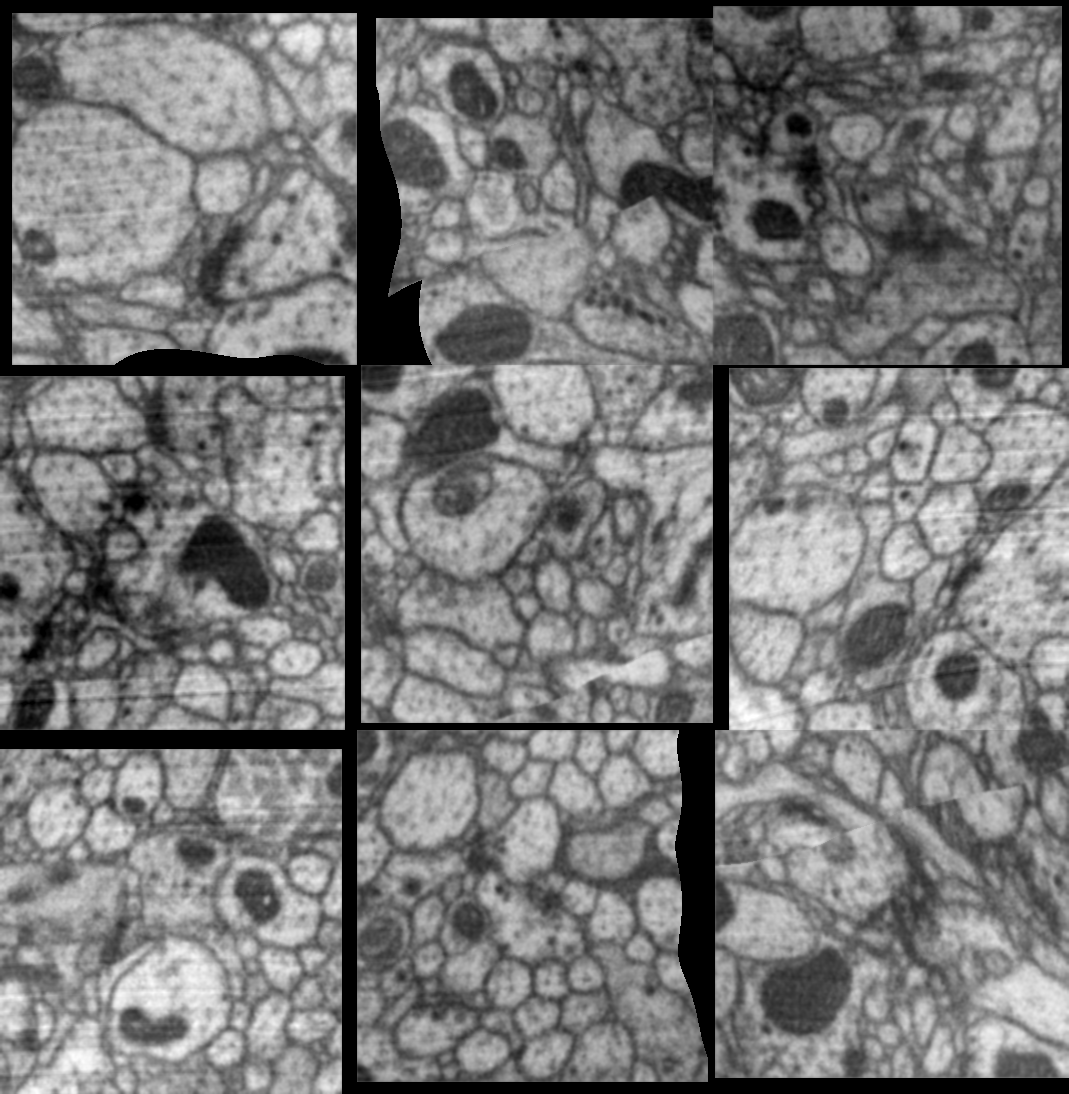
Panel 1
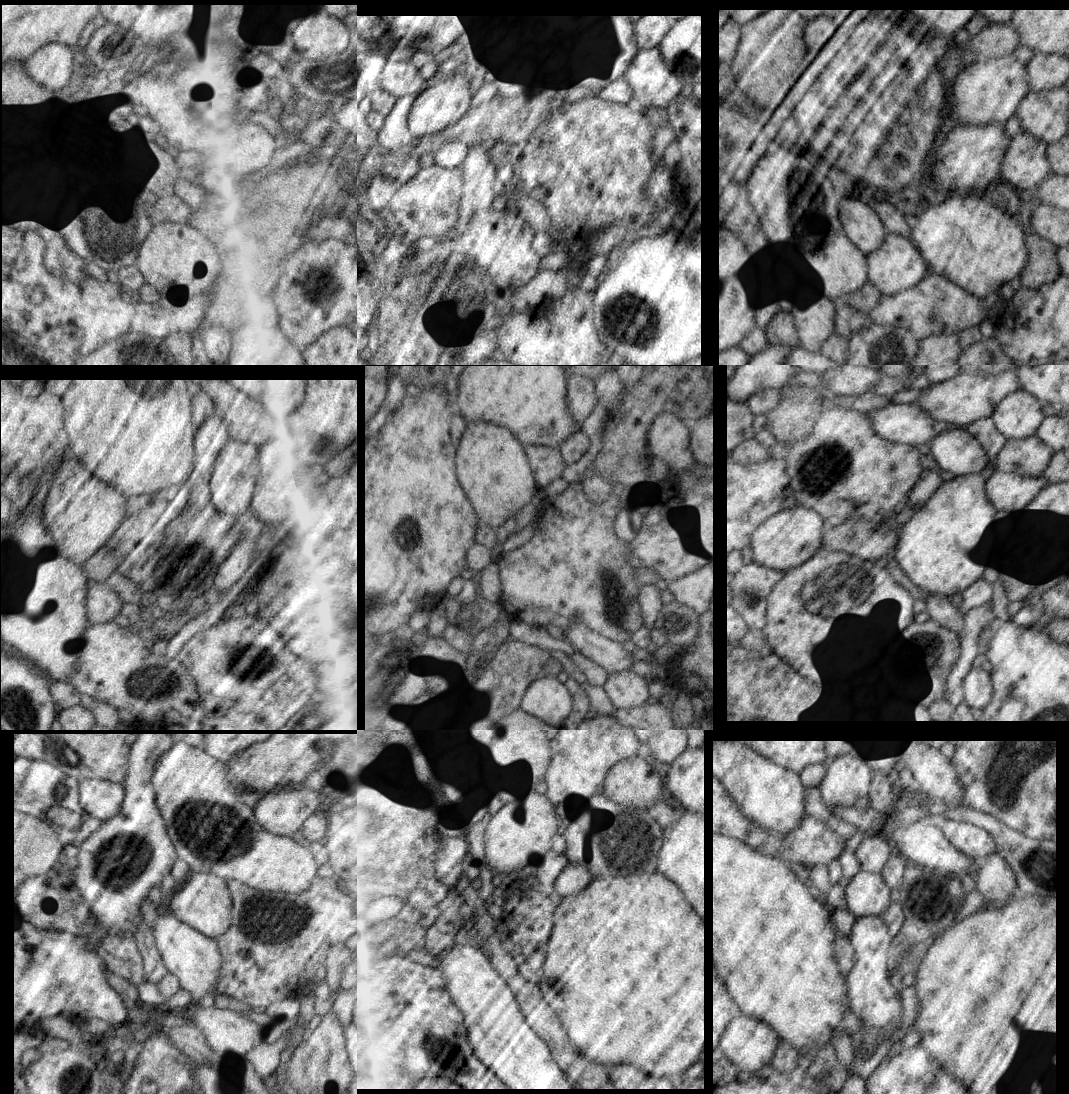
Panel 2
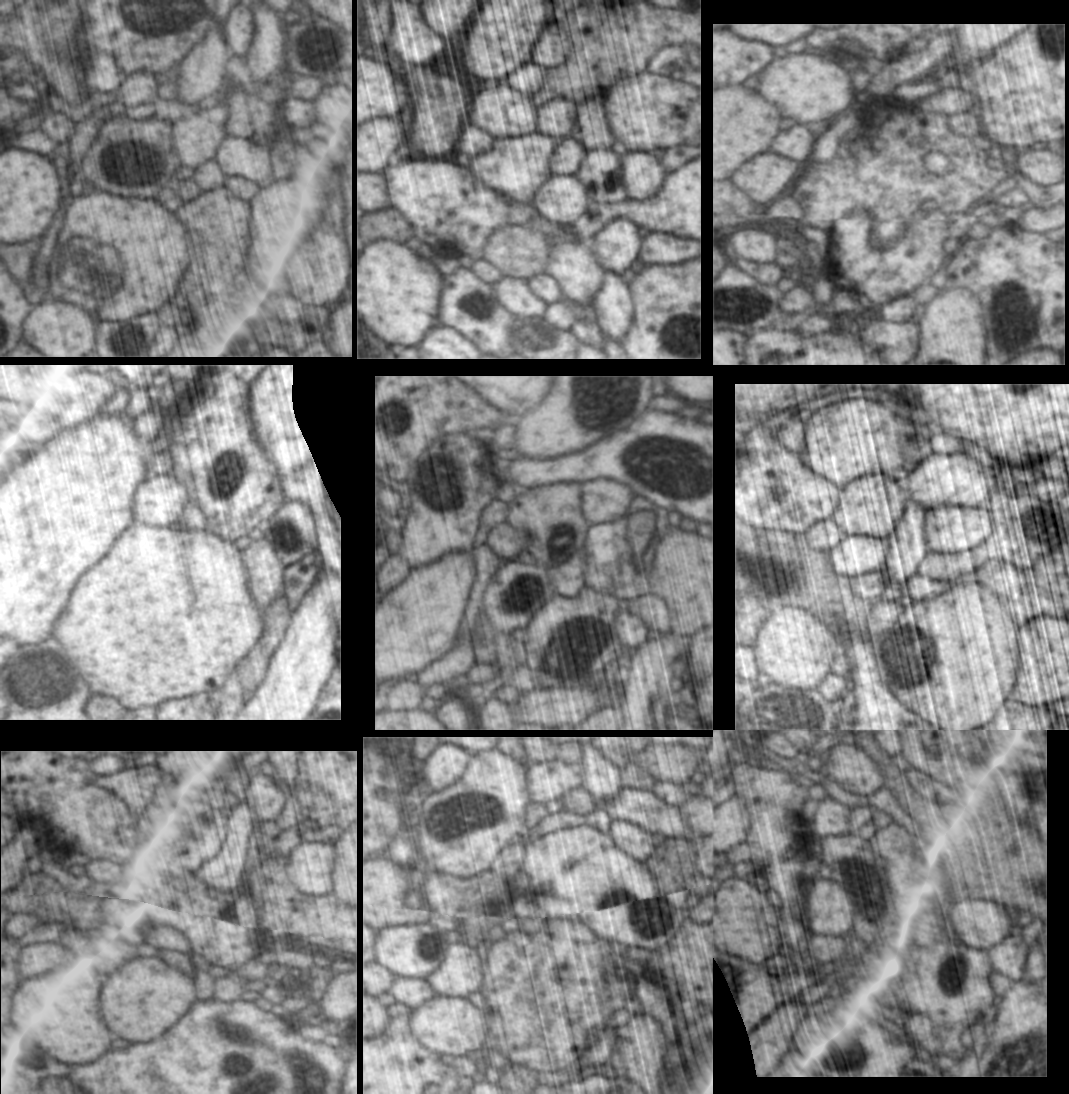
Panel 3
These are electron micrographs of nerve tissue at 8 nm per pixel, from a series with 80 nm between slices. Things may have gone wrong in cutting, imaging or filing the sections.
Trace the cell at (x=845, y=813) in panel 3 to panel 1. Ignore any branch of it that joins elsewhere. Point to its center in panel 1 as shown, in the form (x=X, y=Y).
(x=963, y=122)

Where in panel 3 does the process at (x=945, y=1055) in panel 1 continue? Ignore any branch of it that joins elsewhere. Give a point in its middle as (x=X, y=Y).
(x=1044, y=167)

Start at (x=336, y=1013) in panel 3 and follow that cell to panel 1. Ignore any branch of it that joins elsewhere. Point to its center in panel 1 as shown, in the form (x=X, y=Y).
(x=95, y=698)

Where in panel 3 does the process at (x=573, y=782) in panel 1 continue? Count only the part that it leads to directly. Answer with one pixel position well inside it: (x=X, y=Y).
(x=375, y=140)

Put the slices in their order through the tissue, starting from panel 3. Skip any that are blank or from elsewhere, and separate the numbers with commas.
3, 2, 1

